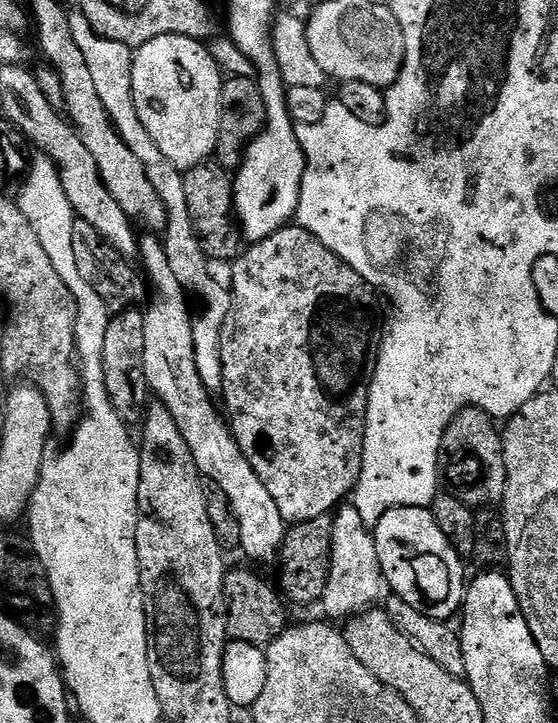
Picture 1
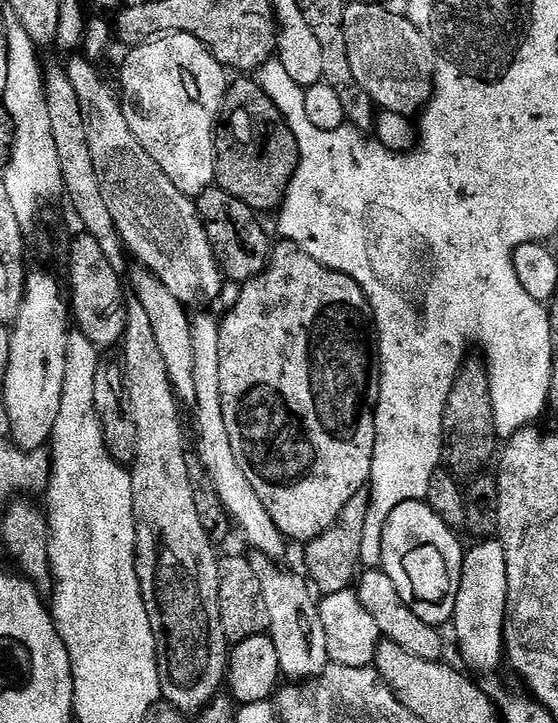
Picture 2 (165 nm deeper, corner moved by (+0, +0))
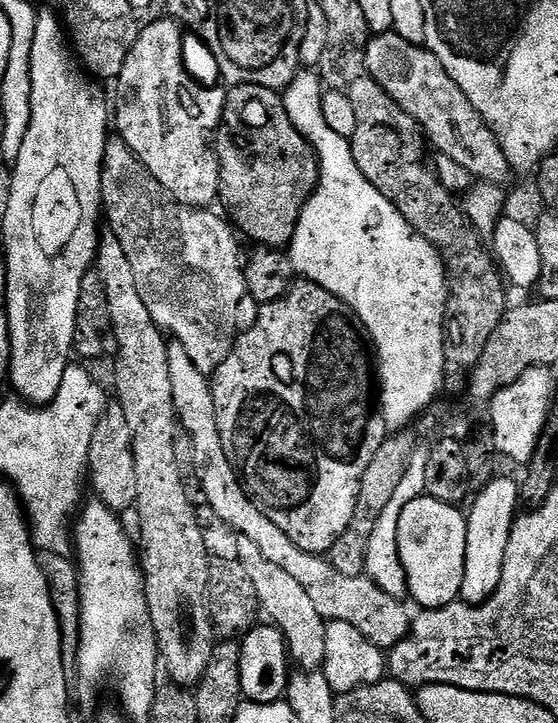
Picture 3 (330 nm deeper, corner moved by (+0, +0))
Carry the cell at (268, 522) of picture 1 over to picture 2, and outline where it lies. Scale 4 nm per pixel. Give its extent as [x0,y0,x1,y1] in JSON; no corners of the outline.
[251,554,330,681]

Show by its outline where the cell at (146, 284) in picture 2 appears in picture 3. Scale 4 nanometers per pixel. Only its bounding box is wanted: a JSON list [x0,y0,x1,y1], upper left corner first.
[168,343,410,650]

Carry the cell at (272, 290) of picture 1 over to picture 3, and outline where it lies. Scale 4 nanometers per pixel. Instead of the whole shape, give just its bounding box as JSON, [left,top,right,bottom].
[211,279,390,554]

